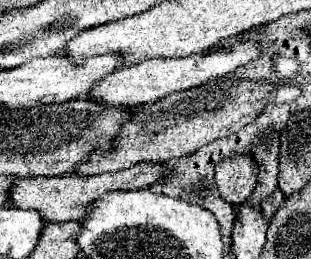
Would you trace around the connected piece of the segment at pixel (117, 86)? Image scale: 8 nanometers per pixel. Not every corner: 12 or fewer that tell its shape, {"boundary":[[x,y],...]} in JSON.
{"boundary":[[258,41],[150,59],[98,81],[90,101],[154,103],[228,75],[260,55]]}

